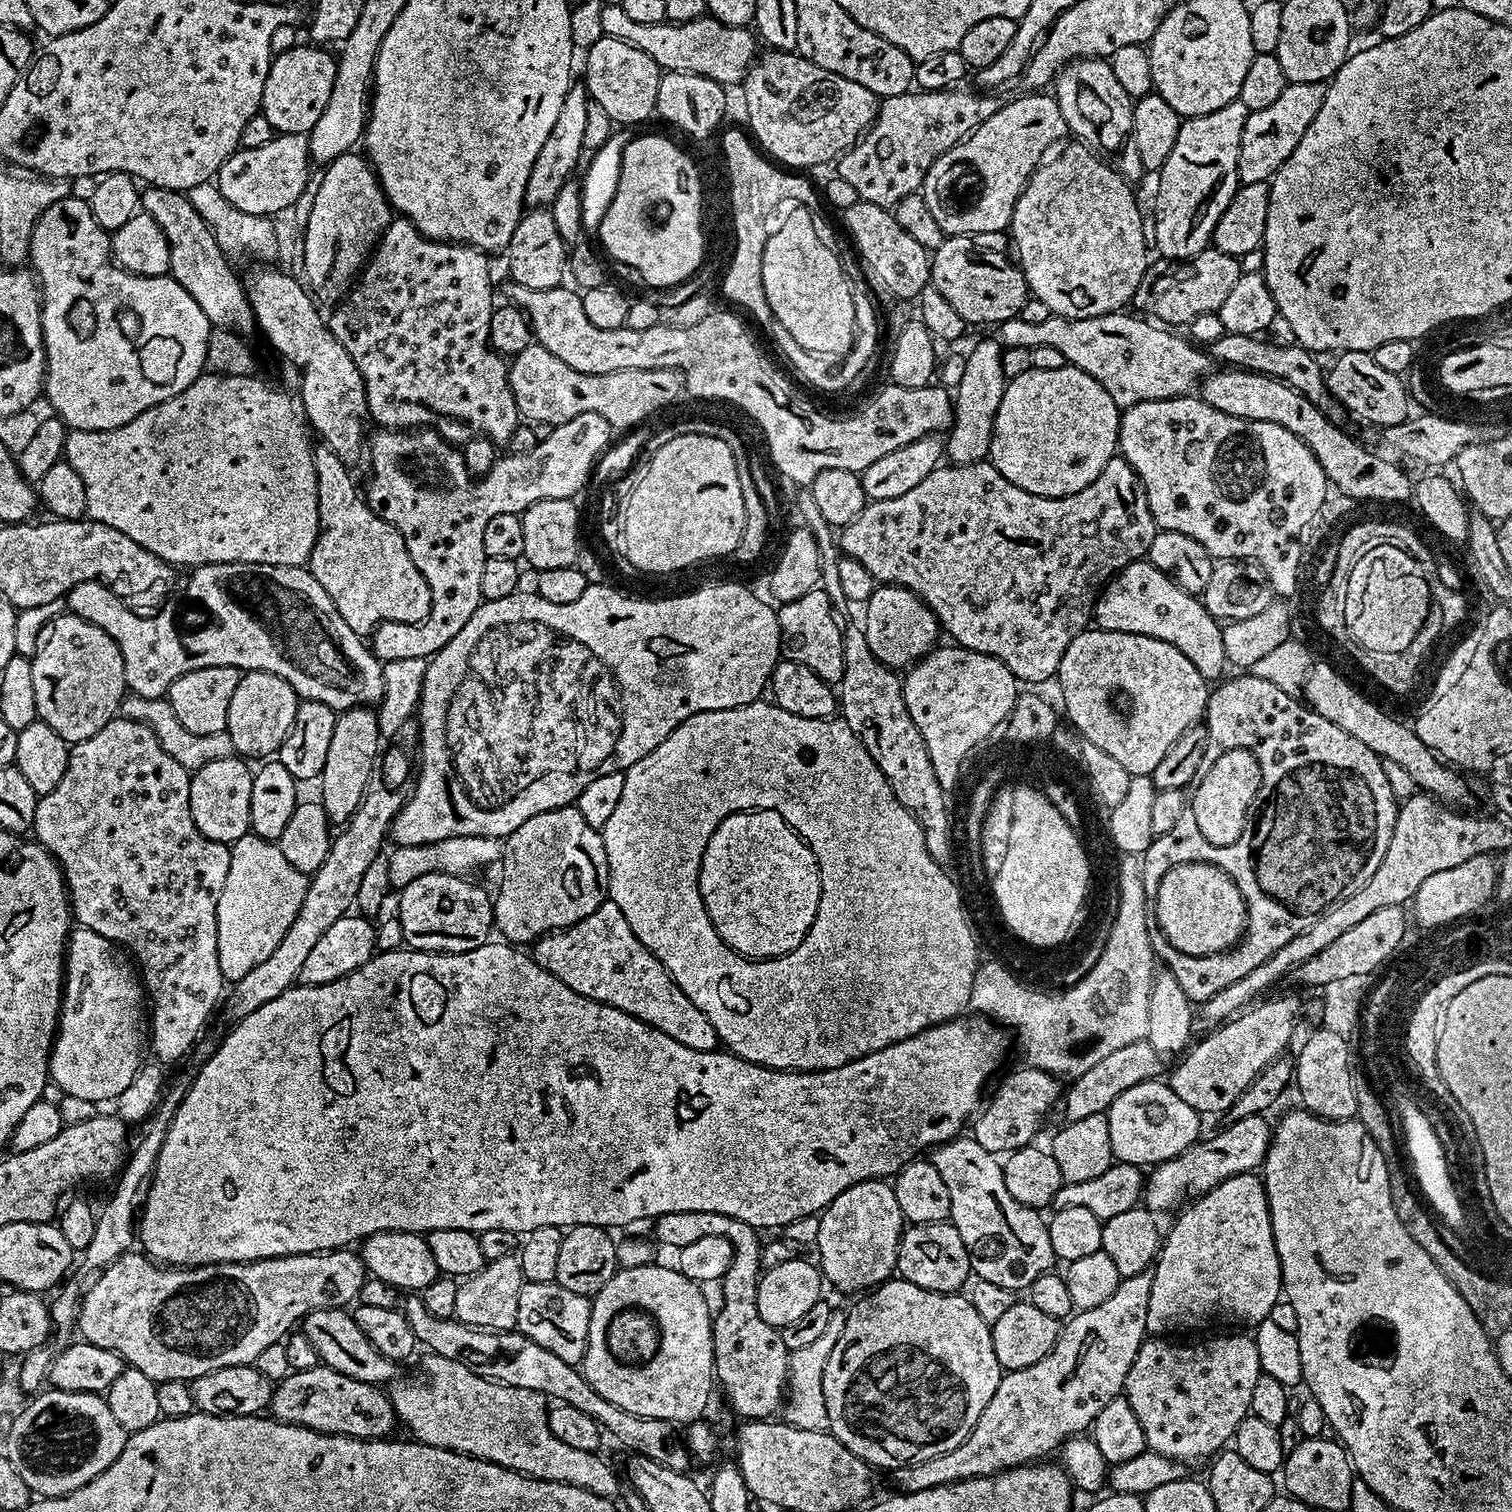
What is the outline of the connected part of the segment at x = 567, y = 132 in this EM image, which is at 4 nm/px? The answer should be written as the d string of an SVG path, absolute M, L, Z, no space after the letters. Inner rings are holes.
M583 83L571 85L562 102L562 110L558 110L558 118L554 121L554 130L550 130L550 138L542 142L542 150L538 158L534 158L534 166L530 170L530 178L526 182L525 205L529 209L551 206L556 195L567 180L573 179L576 163L584 152L586 138L586 110L590 103L588 89Z

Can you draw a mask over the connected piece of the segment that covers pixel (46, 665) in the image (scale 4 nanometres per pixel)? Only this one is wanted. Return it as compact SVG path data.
M61 614L53 618L50 631L43 637L37 647L35 656L31 657L34 674L34 706L37 717L54 734L58 734L69 745L90 738L90 734L98 734L106 722L110 722L119 713L120 704L126 695L124 683L124 659L122 650L118 650L118 642L106 634L94 622L86 622L71 614Z

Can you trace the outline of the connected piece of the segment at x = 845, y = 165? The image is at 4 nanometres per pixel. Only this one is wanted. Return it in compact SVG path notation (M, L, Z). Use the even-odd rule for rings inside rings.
M957 86L943 92L909 90L897 96L883 97L880 100L880 110L876 113L876 121L871 128L835 161L836 175L850 182L850 186L858 190L860 199L874 202L874 206L889 210L895 209L896 204L902 202L902 198L920 192L926 174L934 166L936 159L971 136L976 128L982 126L982 122L986 122L986 118L990 118L990 114L994 114L1001 106L1001 101L995 100L995 95L985 94L980 90L963 92L962 89L963 87Z

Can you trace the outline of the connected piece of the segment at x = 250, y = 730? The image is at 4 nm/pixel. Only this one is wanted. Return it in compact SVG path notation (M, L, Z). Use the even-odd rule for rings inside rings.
M246 672L230 698L230 718L228 733L232 747L241 757L260 756L268 758L279 753L280 743L288 737L290 726L294 722L298 697L288 683L269 672Z

